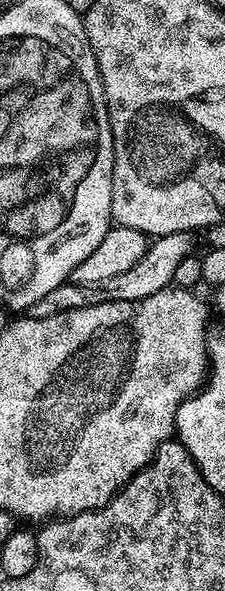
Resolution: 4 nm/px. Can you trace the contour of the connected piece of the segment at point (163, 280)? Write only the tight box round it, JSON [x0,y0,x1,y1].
[27,232,195,318]

